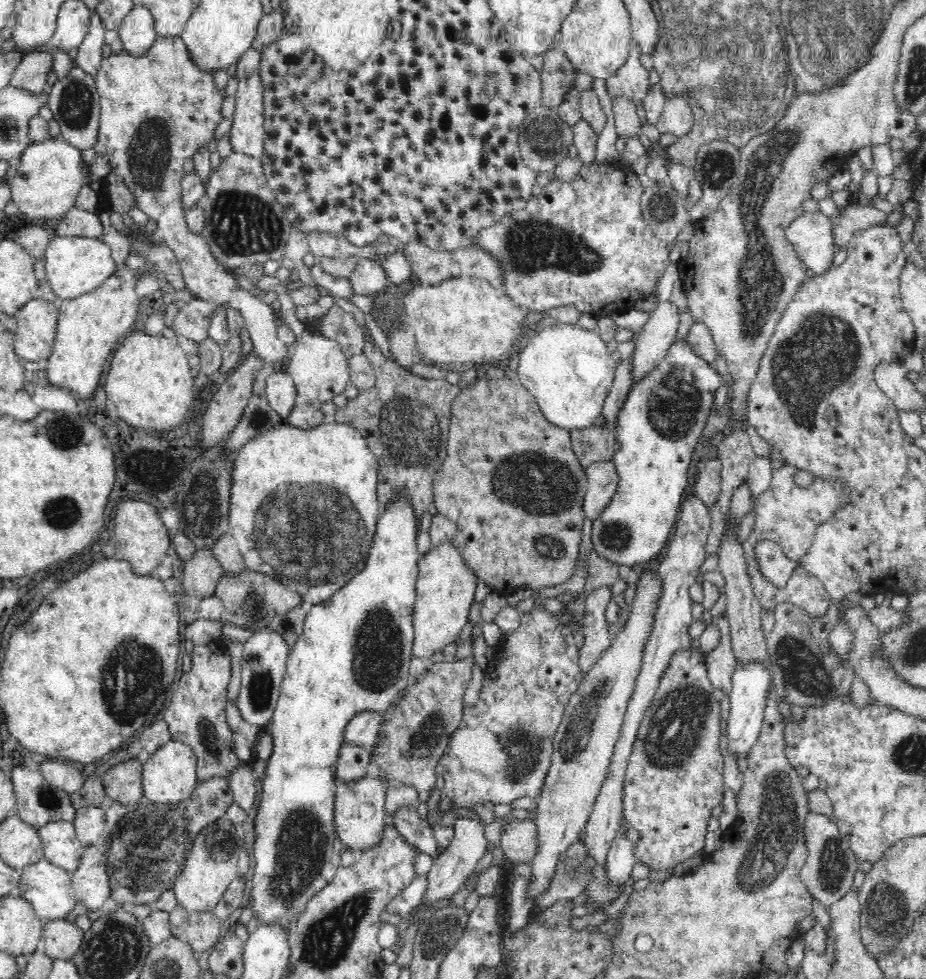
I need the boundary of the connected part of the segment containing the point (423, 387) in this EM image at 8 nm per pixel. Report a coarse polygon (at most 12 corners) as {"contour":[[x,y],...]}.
{"contour":[[366,336],[375,385],[336,407],[378,459],[379,505],[416,530],[460,386],[398,367]]}

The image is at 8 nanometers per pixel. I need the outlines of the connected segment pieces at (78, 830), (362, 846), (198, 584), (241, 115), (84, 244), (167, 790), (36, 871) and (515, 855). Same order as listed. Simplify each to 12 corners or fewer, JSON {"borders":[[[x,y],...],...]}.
{"borders":[[[75,809],[75,836],[84,845],[104,846],[104,810]],[[337,778],[334,824],[345,850],[376,848],[389,780]],[[210,548],[185,560],[185,597],[215,594],[224,570]],[[239,79],[229,133],[233,153],[262,158],[261,80]],[[50,239],[42,258],[60,299],[98,288],[117,264],[102,239]],[[170,739],[144,760],[143,795],[166,806],[199,784],[196,753]],[[42,858],[21,869],[17,892],[45,921],[77,899],[71,873]],[[535,817],[512,820],[500,834],[506,863],[532,863]]]}

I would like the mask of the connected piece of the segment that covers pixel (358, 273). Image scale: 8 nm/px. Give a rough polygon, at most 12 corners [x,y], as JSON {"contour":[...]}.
{"contour":[[375,259],[358,261],[350,276],[354,293],[374,295],[390,285]]}

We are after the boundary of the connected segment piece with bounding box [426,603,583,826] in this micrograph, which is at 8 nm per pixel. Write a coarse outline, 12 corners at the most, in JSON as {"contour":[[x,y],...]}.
{"contour":[[519,613],[448,743],[438,810],[538,798],[583,682],[573,629]]}

